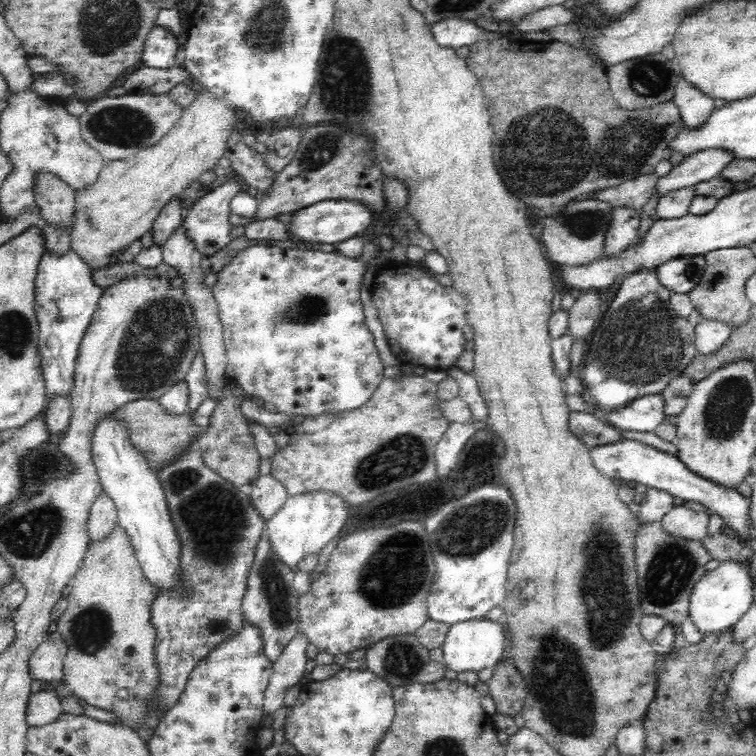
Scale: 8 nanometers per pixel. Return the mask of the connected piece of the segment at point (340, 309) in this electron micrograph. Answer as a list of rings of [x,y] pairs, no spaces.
[[[386,219],[378,221],[377,225],[364,235],[364,252],[356,260],[350,260],[349,257],[342,254],[336,255],[333,251],[309,250],[304,247],[298,249],[282,248],[278,244],[272,247],[255,245],[238,252],[228,264],[217,272],[215,274],[216,280],[211,287],[213,297],[216,299],[219,308],[219,319],[223,329],[226,379],[238,384],[241,390],[243,390],[244,395],[253,397],[254,399],[261,399],[262,404],[270,402],[270,404],[278,407],[280,413],[289,416],[305,414],[308,417],[313,417],[325,414],[326,411],[348,411],[358,408],[363,402],[366,402],[374,394],[374,391],[384,378],[384,368],[375,347],[373,335],[368,331],[364,322],[363,306],[359,299],[359,282],[362,281],[366,272],[366,262],[368,262],[368,259],[373,257],[376,252],[382,251],[380,247],[372,245],[368,239],[374,234],[384,233],[382,232],[384,224],[386,224]]]

